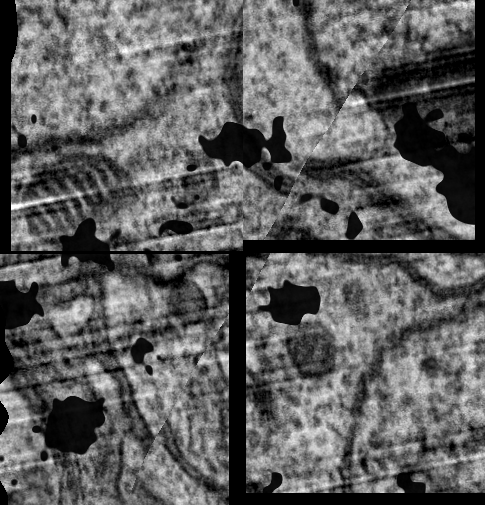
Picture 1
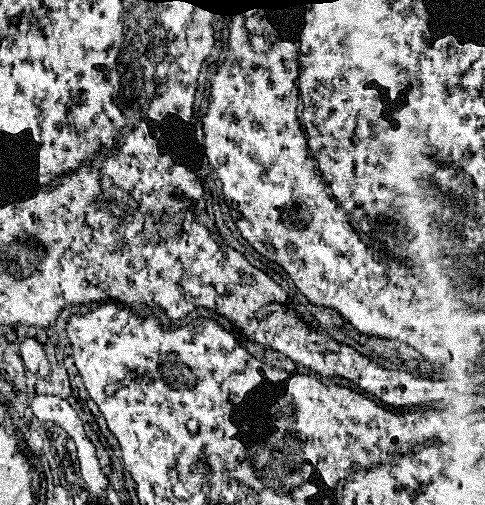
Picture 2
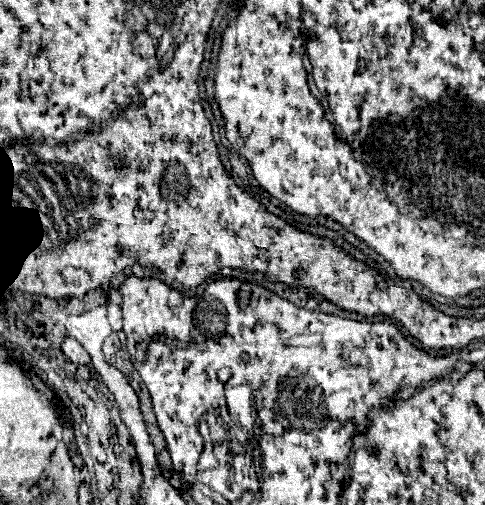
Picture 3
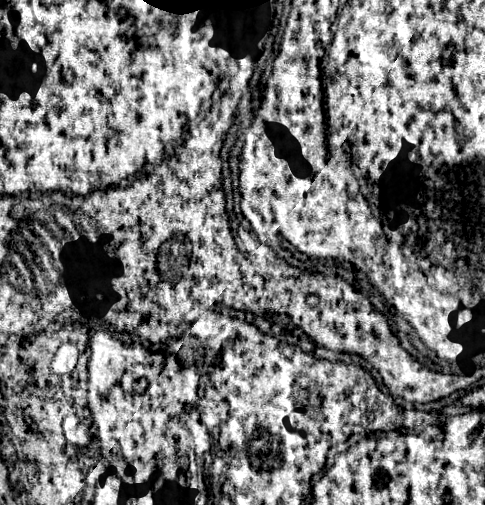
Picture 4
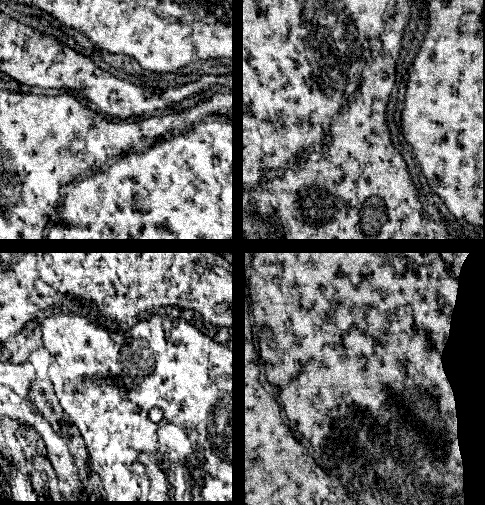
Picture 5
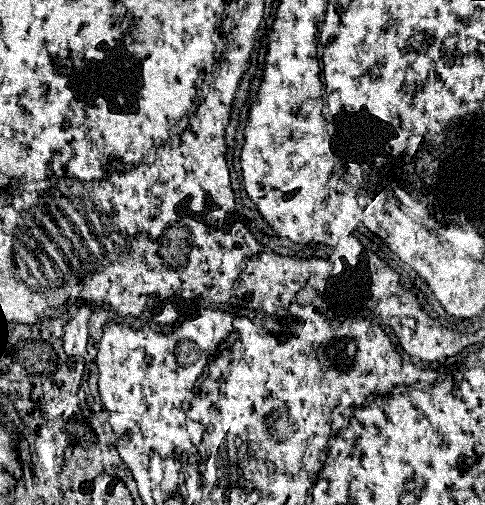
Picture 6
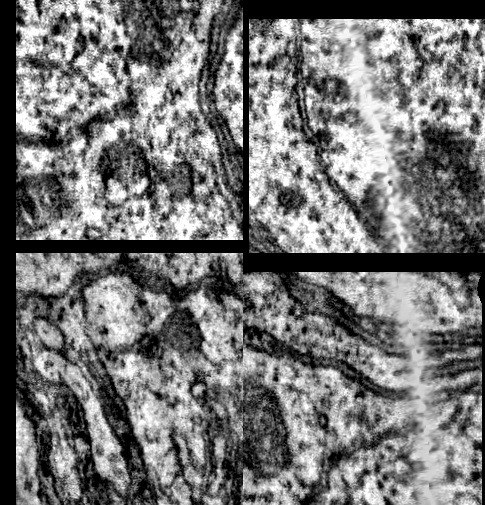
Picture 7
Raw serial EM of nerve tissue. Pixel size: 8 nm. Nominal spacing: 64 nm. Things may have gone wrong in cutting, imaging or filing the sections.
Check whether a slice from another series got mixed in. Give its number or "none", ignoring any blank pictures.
none

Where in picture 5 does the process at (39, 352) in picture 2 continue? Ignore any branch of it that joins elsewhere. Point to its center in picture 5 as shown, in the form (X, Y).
(19, 376)

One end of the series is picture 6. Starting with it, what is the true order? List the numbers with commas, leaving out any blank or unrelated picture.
6, 4, 1, 3, 5, 7, 2

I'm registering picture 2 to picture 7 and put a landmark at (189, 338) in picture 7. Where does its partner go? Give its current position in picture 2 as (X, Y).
(182, 374)

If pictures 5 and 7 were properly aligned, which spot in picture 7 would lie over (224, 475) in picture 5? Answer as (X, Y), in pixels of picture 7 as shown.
(243, 475)

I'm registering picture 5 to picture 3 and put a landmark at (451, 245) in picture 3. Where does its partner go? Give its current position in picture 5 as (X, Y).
(160, 18)

